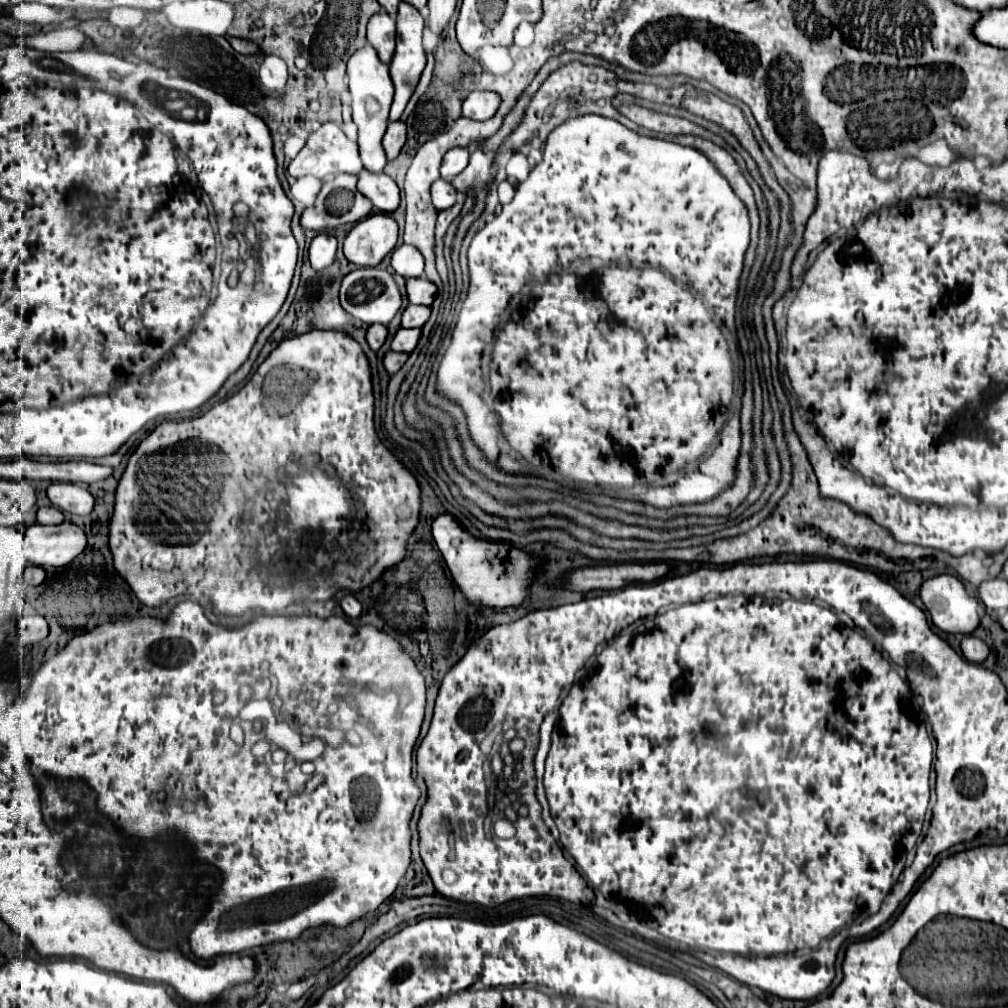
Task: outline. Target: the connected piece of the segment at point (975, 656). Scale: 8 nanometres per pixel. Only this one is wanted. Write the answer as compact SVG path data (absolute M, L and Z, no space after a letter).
M964 637L960 647L962 647L964 657L972 663L982 663L986 659L986 655L990 653L986 643L982 643L982 639L976 639L976 637Z

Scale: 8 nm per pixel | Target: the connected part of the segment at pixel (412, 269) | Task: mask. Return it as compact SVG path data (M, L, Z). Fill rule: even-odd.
M402 243L400 247L396 247L392 251L390 265L404 279L420 277L422 271L424 271L424 259L422 259L420 251L416 247L412 247L412 245L406 245L406 243Z

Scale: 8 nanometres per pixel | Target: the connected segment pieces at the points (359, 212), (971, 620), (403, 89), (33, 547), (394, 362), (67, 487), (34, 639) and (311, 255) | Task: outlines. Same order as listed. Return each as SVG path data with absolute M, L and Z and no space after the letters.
M338 175L322 185L314 205L302 213L300 225L302 229L324 231L344 223L358 223L370 211L372 203L356 193L356 177Z
M936 575L920 589L920 599L932 615L932 623L944 633L968 635L978 627L978 601L970 597L954 575Z
M400 3L400 9L398 9L398 17L396 17L396 25L398 25L398 39L396 39L396 53L390 61L390 77L394 81L394 89L396 89L396 95L394 95L394 103L392 103L392 109L390 109L390 123L398 121L408 99L412 97L416 85L418 85L418 79L426 67L426 53L424 53L424 47L422 47L422 29L424 29L424 19L422 15L418 13L418 9L410 7L408 3Z
M64 521L60 525L32 525L26 531L26 557L32 565L38 567L60 567L68 565L76 555L80 555L86 547L84 531Z
M388 351L386 353L386 357L384 357L384 369L386 369L386 373L388 375L394 375L402 365L404 365L404 361L408 359L408 355L406 353L396 353L396 351Z
M52 483L48 487L48 499L56 509L74 515L88 515L94 507L94 497L74 483Z
M32 615L32 617L20 617L18 619L18 639L24 645L32 645L32 643L40 643L42 639L46 639L48 635L48 623L44 617L40 615Z
M320 233L312 239L310 249L308 249L308 259L314 271L322 271L330 267L336 259L336 237Z

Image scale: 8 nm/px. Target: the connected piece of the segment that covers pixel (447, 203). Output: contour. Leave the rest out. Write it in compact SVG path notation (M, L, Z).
M444 179L434 181L430 195L432 195L432 205L436 211L444 211L456 203L456 189Z

